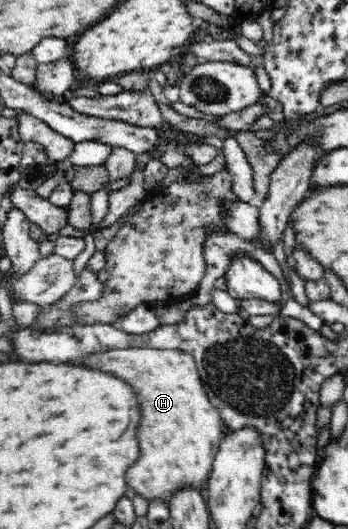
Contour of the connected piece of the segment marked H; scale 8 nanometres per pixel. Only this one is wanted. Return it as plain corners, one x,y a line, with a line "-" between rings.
129,348
93,354
85,363
125,379
139,397
143,415
137,431
141,459
125,473
128,487
148,504
160,501
166,507
175,492
185,488
202,491
227,429
206,394
194,357
181,350

